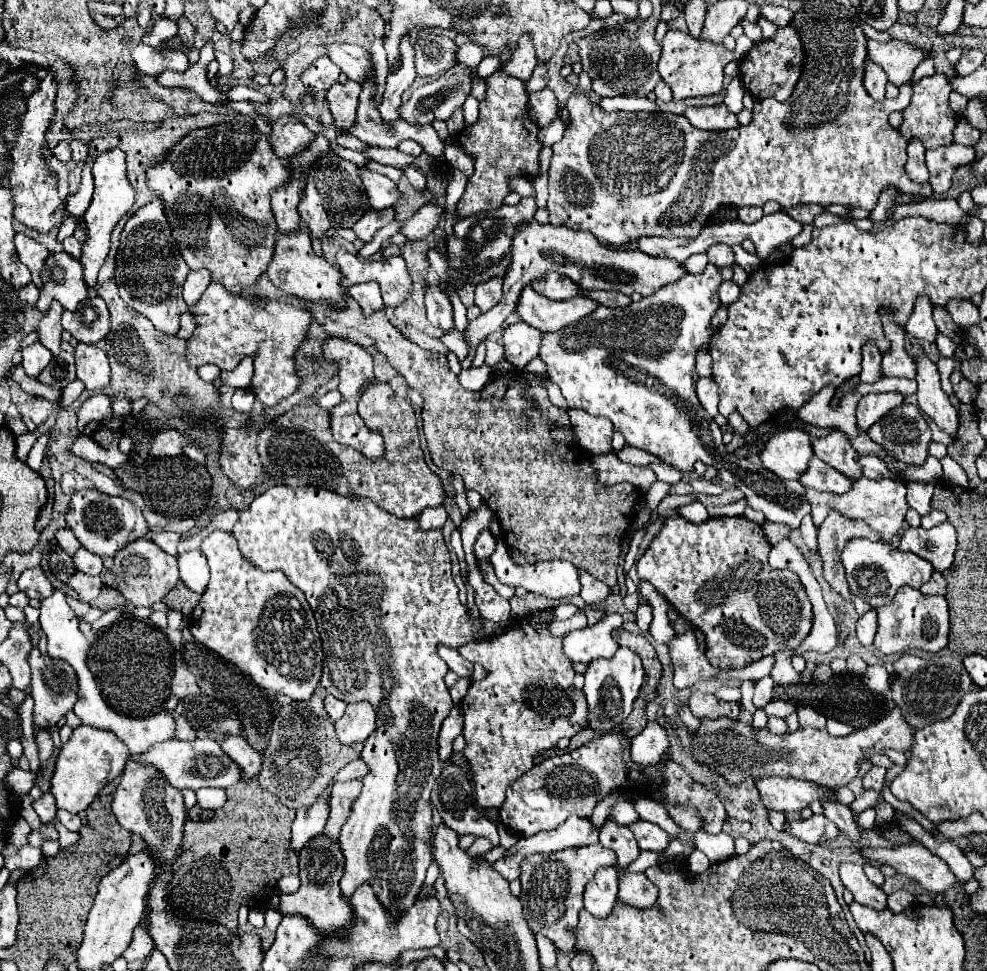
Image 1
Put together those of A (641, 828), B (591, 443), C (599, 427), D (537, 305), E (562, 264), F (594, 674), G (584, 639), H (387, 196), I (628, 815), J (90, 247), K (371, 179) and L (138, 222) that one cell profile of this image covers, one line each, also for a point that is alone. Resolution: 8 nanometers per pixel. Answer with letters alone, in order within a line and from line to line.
A
B C
D
E
F
G
H K
I
J
L

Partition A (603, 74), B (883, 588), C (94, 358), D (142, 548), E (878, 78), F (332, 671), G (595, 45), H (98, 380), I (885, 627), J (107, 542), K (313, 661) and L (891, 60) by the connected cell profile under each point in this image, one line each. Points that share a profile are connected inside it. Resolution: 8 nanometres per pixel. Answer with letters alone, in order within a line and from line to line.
A G
B
C H
D
E
F
I
J
K
L

